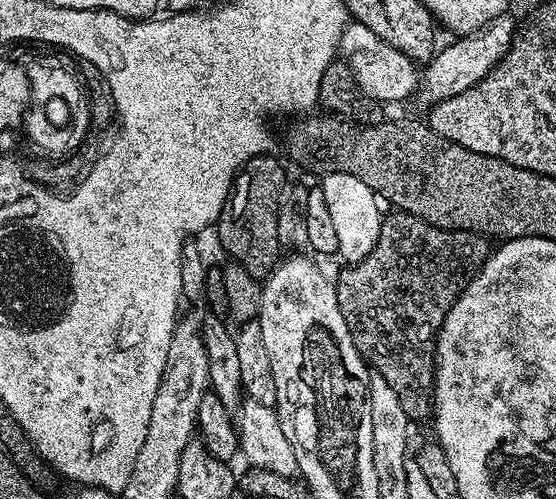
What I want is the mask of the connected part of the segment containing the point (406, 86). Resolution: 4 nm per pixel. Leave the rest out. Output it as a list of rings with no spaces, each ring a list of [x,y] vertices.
[[[347,21],[338,35],[338,54],[341,61],[350,66],[358,87],[377,102],[402,102],[413,90],[415,93],[419,89],[420,70],[415,62],[404,56],[404,52],[392,48],[392,44],[380,40],[380,36],[376,36],[376,32],[364,24]]]

